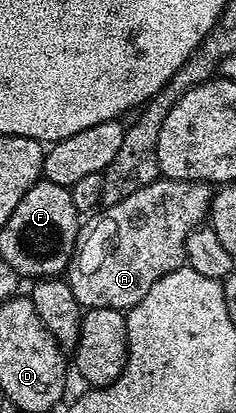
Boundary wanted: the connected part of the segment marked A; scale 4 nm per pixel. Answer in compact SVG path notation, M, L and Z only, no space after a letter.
M158 177L154 183L147 185L143 189L139 189L135 193L131 193L131 197L119 201L114 207L105 207L103 211L105 216L90 229L89 236L86 239L84 236L83 242L80 244L79 250L75 255L75 265L70 266L67 271L67 282L70 285L71 293L74 294L75 301L80 303L82 308L85 309L102 307L103 309L115 309L116 311L124 312L128 312L130 307L139 305L139 301L143 301L143 297L147 297L147 289L151 289L151 285L155 285L155 281L159 281L167 273L176 271L178 267L185 263L185 242L187 241L187 237L195 228L202 226L206 222L207 216L211 211L213 196L214 192L208 183L192 183L191 181L183 181L182 179Z

